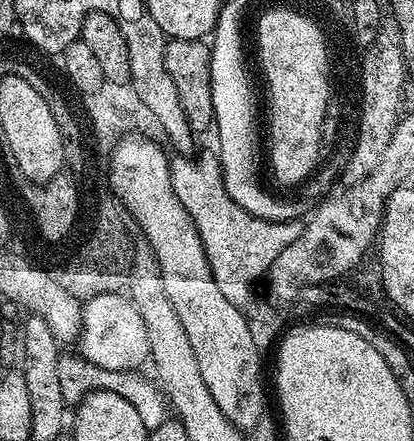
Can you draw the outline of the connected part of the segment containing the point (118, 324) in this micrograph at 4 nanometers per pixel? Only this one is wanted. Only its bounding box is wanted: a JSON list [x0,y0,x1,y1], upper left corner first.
[79,293,150,370]

